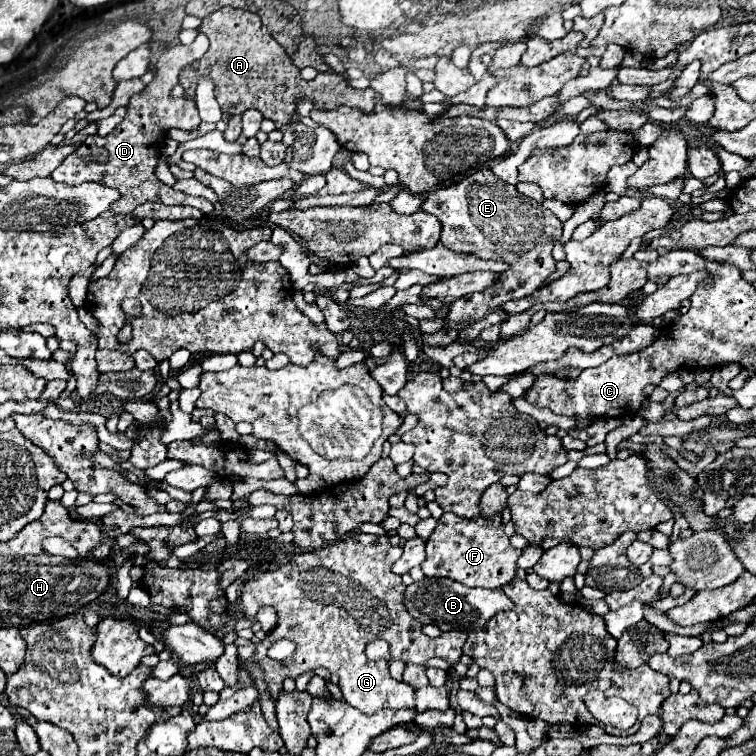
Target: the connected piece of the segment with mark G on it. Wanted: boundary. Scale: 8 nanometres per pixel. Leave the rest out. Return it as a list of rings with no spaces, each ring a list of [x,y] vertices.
[[[359,533],[347,541],[299,553],[277,571],[257,575],[241,585],[241,605],[247,617],[253,617],[263,605],[277,609],[279,621],[267,639],[283,637],[295,643],[293,655],[283,661],[273,661],[263,651],[261,655],[249,657],[249,661],[259,663],[265,671],[271,695],[277,697],[277,693],[281,693],[285,677],[299,677],[305,671],[327,667],[331,673],[339,675],[343,698],[363,713],[409,709],[413,707],[413,689],[389,677],[385,659],[371,661],[365,657],[367,641],[385,639],[393,659],[411,659],[411,663],[417,665],[425,665],[431,657],[441,657],[450,665],[460,660],[468,637],[465,631],[442,632],[441,637],[431,639],[421,633],[421,623],[405,613],[401,605],[405,585],[401,577],[391,571],[391,565],[401,553],[403,549],[391,547],[387,537]]]

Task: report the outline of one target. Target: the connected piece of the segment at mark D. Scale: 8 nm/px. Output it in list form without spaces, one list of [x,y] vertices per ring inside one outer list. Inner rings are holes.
[[[199,33],[193,45],[175,45],[167,53],[163,53],[155,65],[155,79],[141,93],[131,97],[123,121],[107,137],[99,137],[99,135],[87,137],[85,143],[51,173],[51,177],[67,185],[97,181],[101,185],[119,189],[123,197],[121,201],[117,201],[117,205],[113,205],[111,209],[113,213],[131,213],[137,205],[143,205],[147,201],[159,201],[165,205],[189,205],[199,209],[205,215],[213,215],[215,211],[213,203],[207,201],[205,197],[191,197],[173,191],[169,185],[161,183],[155,177],[155,165],[163,153],[167,131],[173,127],[191,131],[197,129],[201,123],[195,101],[171,97],[171,89],[177,85],[179,71],[185,65],[201,59],[207,53],[207,49],[209,49],[209,39],[203,33]]]

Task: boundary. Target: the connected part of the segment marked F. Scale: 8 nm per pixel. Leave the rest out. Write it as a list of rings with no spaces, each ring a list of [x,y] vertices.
[[[443,513],[435,531],[427,539],[427,559],[423,561],[421,569],[427,577],[447,577],[467,587],[499,589],[515,577],[519,557],[521,549],[511,547],[505,531],[501,533],[501,515],[499,519],[497,515],[489,519],[463,519],[453,513]]]

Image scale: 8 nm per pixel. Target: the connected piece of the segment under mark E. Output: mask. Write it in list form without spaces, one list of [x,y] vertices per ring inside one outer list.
[[[479,169],[459,183],[429,191],[421,209],[441,221],[443,229],[439,241],[443,247],[455,253],[471,253],[479,259],[509,263],[509,269],[501,273],[491,287],[481,293],[469,293],[451,305],[445,325],[449,329],[457,327],[459,321],[475,323],[513,297],[531,295],[555,271],[555,259],[551,251],[561,239],[563,223],[543,205],[533,205],[533,201],[521,197],[513,185],[503,183],[491,173],[491,169]]]

